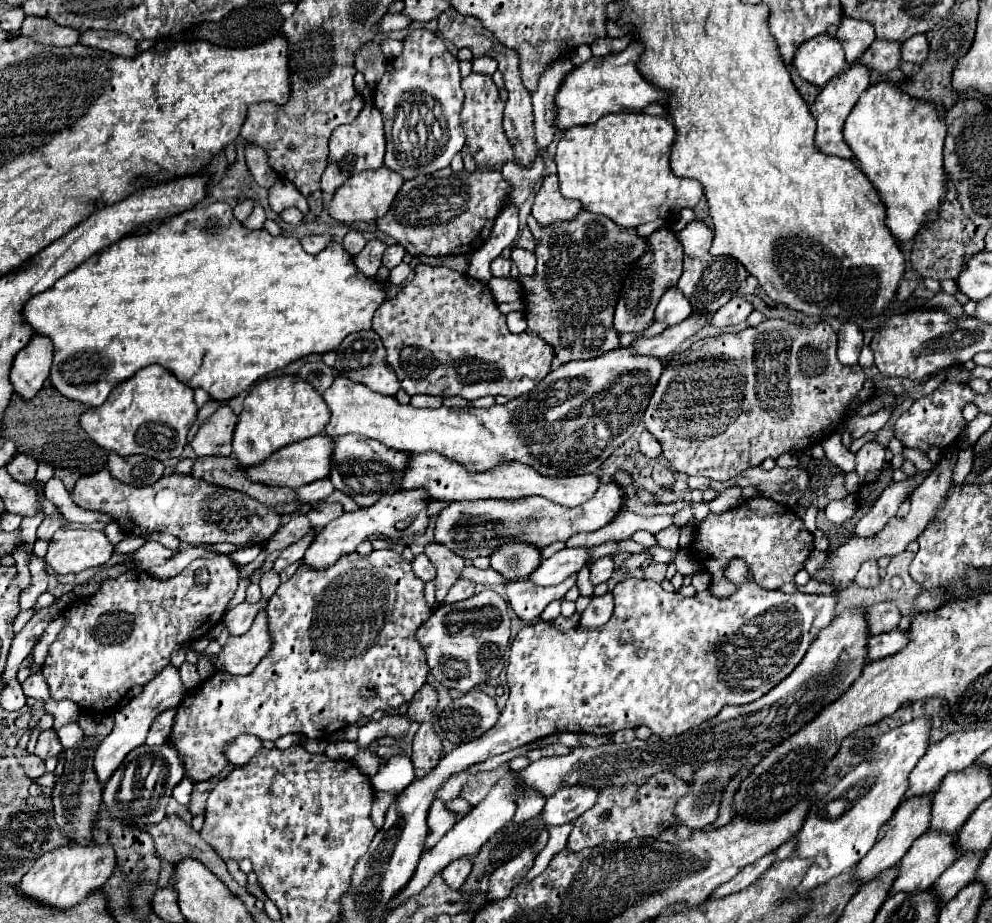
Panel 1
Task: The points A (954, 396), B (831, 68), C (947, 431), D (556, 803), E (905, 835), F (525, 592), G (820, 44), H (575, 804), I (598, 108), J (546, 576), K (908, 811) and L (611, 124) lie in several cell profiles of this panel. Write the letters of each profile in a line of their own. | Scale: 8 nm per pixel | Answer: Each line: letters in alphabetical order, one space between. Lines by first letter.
A C
B G
D H
E K
F
I
J
L

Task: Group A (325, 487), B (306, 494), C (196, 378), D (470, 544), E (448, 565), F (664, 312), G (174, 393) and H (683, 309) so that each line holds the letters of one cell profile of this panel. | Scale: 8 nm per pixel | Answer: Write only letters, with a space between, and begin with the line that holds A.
A B
C
D
E
F H
G

